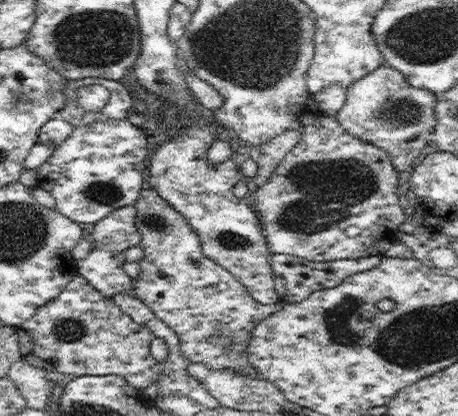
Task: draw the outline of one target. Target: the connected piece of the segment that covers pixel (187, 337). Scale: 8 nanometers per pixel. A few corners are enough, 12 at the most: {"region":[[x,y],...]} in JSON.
{"region":[[152,187],[133,294],[190,363],[263,378],[260,304]]}

